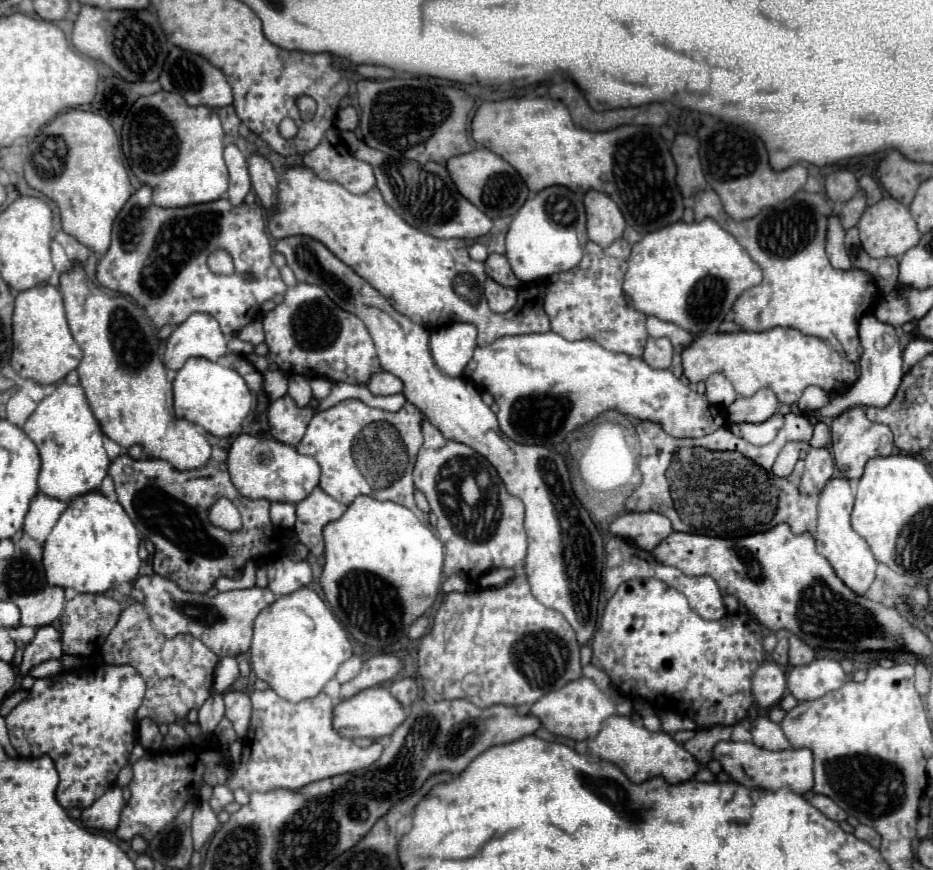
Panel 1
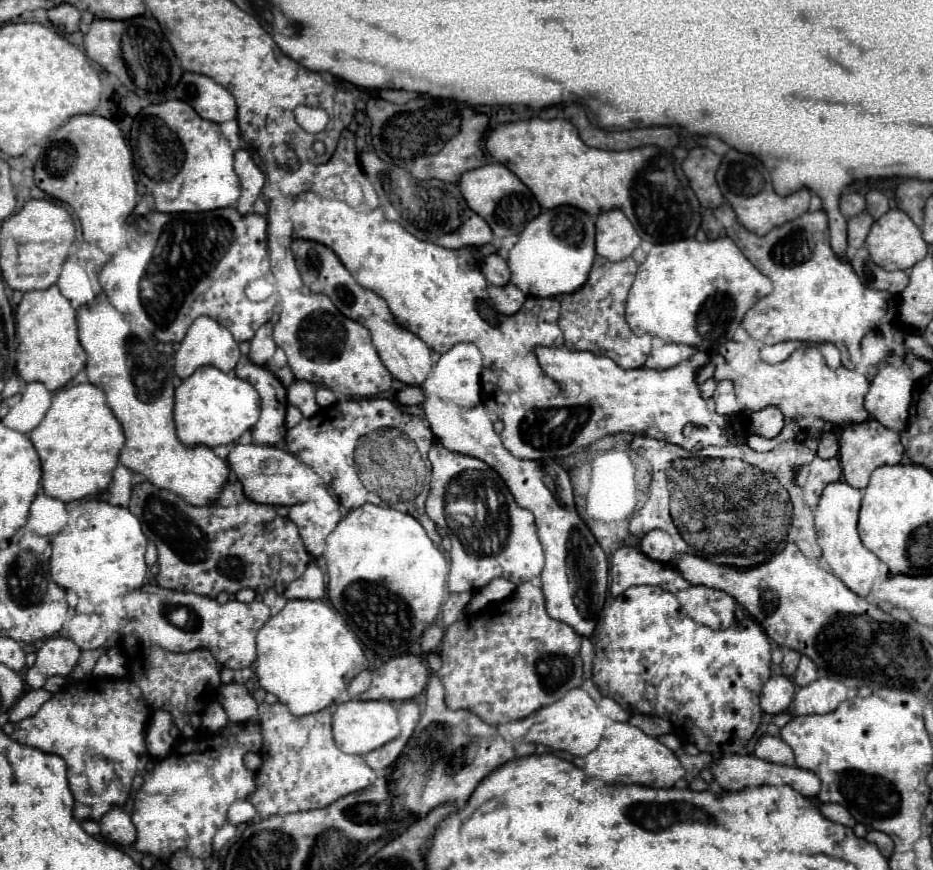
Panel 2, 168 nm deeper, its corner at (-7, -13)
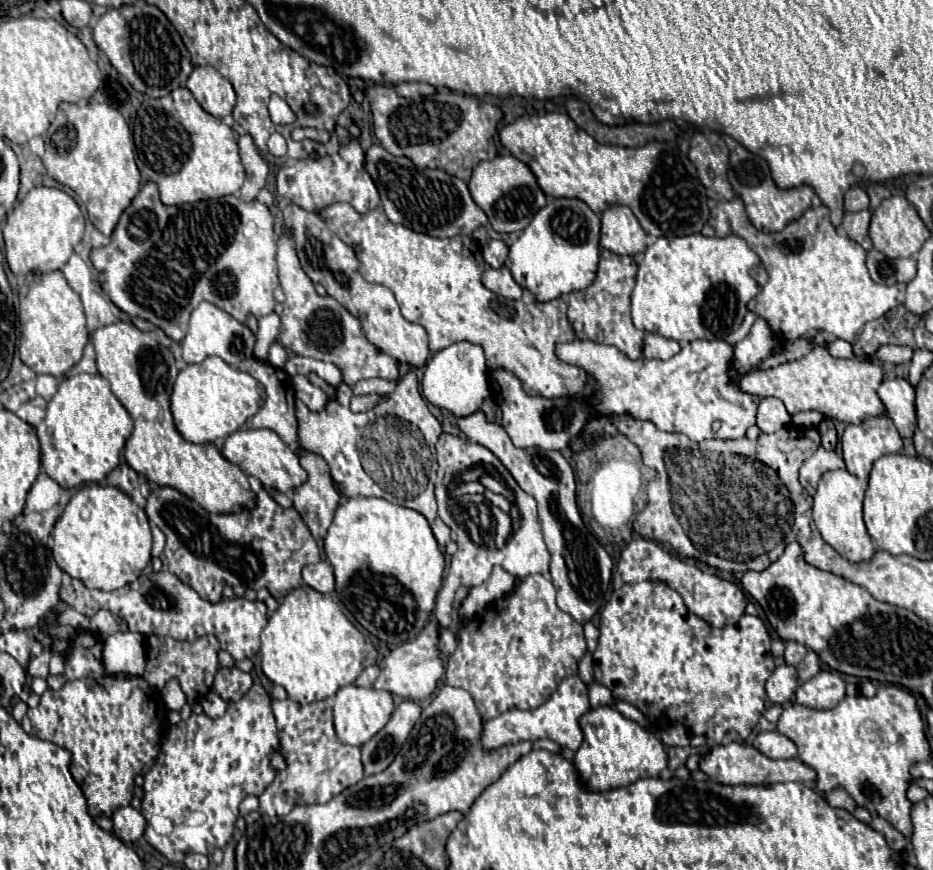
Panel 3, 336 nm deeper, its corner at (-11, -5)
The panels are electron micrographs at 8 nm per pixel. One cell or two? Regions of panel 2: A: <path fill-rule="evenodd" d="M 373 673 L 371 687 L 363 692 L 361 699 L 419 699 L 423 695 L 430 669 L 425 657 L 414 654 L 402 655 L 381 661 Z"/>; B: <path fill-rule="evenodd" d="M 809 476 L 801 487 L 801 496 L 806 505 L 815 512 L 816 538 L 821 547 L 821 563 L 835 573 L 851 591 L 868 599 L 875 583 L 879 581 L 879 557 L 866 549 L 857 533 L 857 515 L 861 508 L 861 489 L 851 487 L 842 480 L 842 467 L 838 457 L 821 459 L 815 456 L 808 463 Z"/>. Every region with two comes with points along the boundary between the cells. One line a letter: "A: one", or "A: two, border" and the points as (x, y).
A: one
B: two, border (841, 480), (831, 482), (822, 491), (814, 510)

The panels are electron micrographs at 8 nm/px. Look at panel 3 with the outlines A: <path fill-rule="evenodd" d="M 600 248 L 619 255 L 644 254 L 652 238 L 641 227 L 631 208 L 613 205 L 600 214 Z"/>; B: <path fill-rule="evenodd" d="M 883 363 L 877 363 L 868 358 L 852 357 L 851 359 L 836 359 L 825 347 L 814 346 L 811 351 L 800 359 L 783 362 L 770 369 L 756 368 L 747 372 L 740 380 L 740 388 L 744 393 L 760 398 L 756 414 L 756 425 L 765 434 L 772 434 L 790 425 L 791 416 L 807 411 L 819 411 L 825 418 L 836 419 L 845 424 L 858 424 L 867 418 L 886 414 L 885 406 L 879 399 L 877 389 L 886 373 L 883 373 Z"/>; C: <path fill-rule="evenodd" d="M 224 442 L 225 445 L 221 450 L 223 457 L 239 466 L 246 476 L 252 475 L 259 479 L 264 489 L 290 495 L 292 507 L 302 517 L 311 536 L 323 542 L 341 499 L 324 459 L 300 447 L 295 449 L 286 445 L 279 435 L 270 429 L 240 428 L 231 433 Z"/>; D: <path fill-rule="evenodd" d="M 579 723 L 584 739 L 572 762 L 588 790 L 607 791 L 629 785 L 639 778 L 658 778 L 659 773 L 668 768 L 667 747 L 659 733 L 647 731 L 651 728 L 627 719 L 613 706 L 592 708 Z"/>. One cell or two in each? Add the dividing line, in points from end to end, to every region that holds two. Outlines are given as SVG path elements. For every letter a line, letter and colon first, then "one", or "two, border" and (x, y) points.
A: one
B: two, border (760, 398), (766, 396), (778, 398), (791, 415)
C: two, border (296, 449), (295, 452), (299, 458), (300, 465), (307, 473), (307, 477), (290, 495)
D: one

